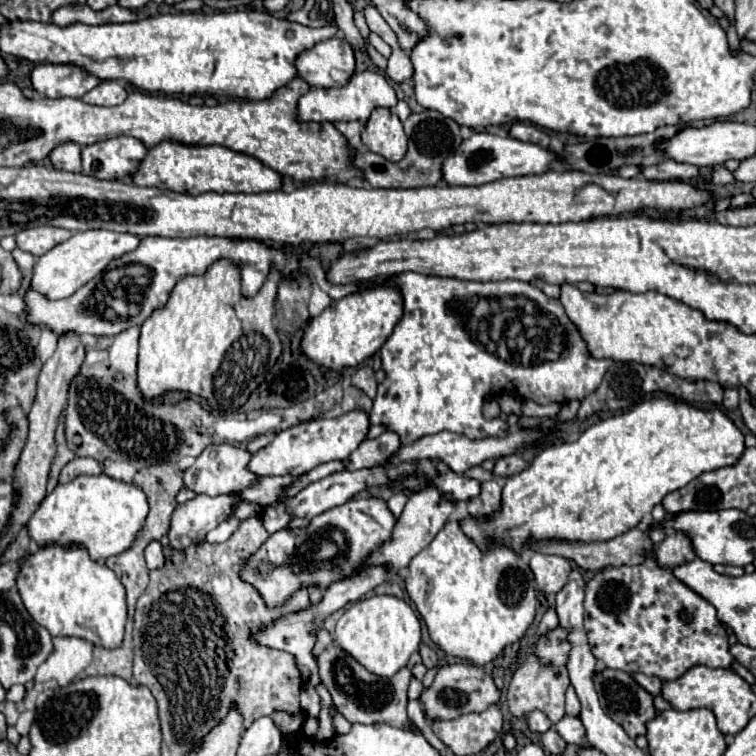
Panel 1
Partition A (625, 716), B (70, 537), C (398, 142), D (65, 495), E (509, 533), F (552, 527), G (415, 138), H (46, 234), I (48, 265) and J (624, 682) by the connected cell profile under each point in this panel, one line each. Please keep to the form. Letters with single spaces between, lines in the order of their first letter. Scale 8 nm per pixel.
A J
B D
C
E F
G
H
I

